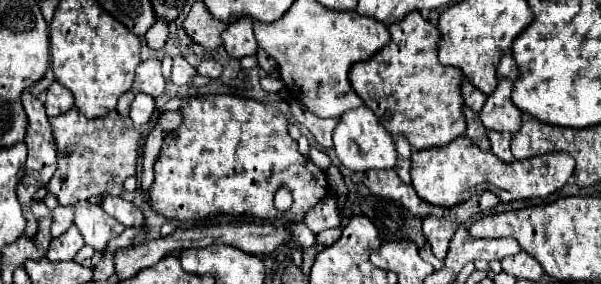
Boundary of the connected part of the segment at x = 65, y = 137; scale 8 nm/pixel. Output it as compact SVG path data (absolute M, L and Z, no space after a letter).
M127 91L119 99L117 107L105 117L87 119L73 107L65 115L49 119L57 143L59 165L47 183L47 193L55 195L59 205L73 205L81 199L89 199L91 195L121 195L123 181L139 173L141 141L155 129L157 115L153 115L149 123L135 127L129 117L133 97L133 91Z

